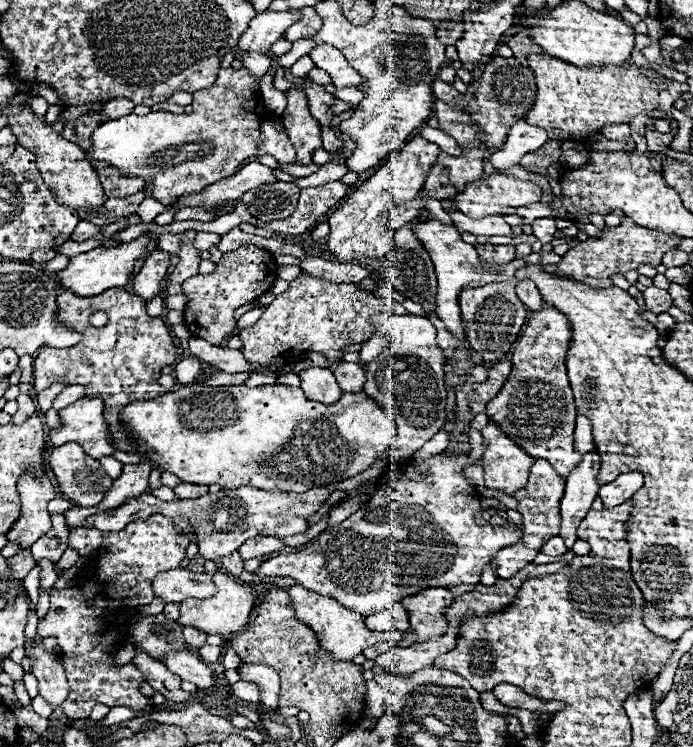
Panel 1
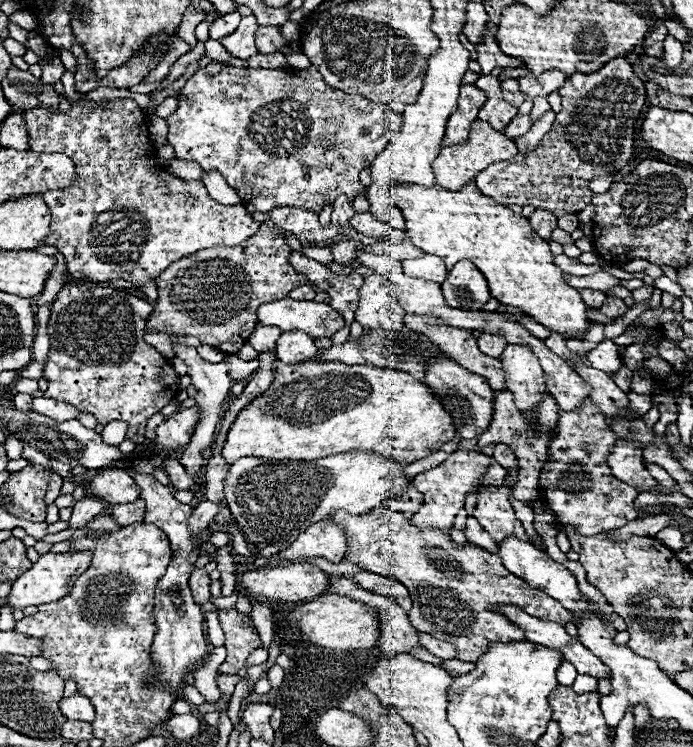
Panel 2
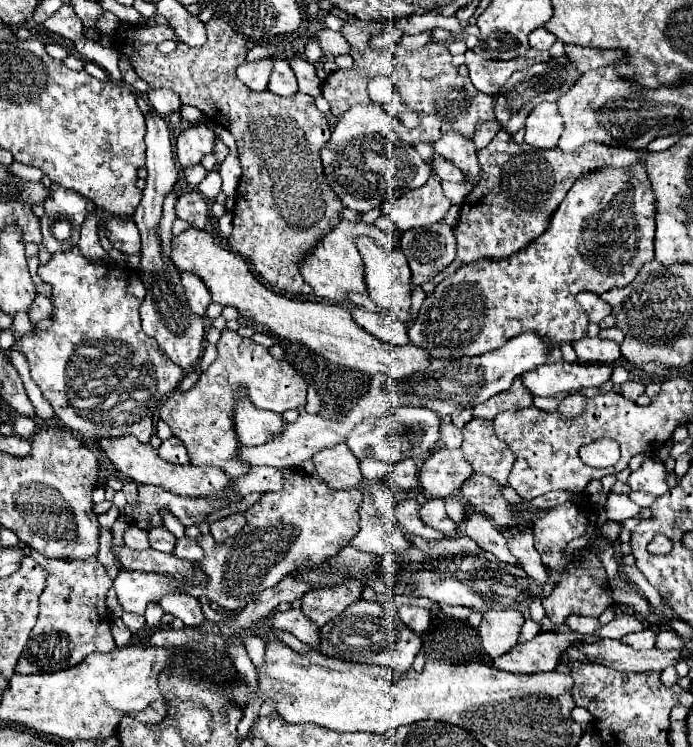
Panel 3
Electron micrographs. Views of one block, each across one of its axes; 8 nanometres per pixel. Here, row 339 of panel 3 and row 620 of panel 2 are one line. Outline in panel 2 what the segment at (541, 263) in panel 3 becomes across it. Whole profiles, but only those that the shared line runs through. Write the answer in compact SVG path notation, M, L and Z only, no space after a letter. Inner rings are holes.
M386 506L374 508L366 516L354 516L348 512L334 512L330 514L332 520L336 520L346 534L348 542L348 562L358 564L366 572L374 572L380 576L392 576L398 582L402 582L410 590L412 598L412 610L408 612L408 618L412 626L418 632L428 632L438 640L446 640L456 646L456 658L462 662L478 662L490 644L494 642L522 642L526 640L522 628L506 620L500 612L496 612L496 604L514 604L522 608L530 616L538 616L540 620L554 620L558 624L578 624L578 616L574 616L570 610L566 610L558 600L548 596L546 592L538 588L530 588L524 580L508 572L500 560L498 554L484 552L480 546L466 544L466 546L456 546L452 538L440 530L418 530L416 526L410 524L410 520L396 510L390 510Z

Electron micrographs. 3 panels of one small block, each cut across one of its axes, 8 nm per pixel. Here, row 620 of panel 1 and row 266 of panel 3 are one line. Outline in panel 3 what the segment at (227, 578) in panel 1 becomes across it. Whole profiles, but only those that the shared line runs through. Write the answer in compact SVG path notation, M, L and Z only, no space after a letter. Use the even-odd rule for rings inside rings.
M190 228L178 236L172 238L172 262L182 272L198 274L208 290L212 292L212 300L220 302L222 306L234 306L242 316L264 324L272 334L284 340L300 342L308 348L312 348L316 354L328 358L330 362L348 366L352 370L360 370L366 374L386 374L392 380L402 380L412 376L414 372L422 372L430 366L432 356L422 350L420 346L408 344L408 346L390 346L388 342L382 342L380 338L368 334L362 326L354 322L350 312L344 306L334 306L330 302L302 302L292 300L282 294L276 294L268 290L262 282L254 278L254 274L248 270L248 264L244 258L238 258L238 254L226 250L220 242L214 240L204 230Z

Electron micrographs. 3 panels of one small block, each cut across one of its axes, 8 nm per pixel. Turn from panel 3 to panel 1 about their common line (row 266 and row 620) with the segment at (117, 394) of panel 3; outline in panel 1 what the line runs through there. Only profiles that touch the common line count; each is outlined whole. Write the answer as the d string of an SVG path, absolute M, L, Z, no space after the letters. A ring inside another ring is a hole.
M154 514L146 520L130 522L122 532L106 532L96 558L78 572L76 584L64 590L50 590L50 610L38 620L38 634L42 638L56 638L60 646L70 686L70 694L62 702L68 720L88 718L96 704L110 708L128 706L136 712L148 708L150 698L138 692L138 684L144 680L142 672L132 662L114 666L114 656L122 648L122 636L116 627L108 626L126 614L128 608L146 606L154 600L154 576L180 566L188 544L188 538L176 532L170 518Z

